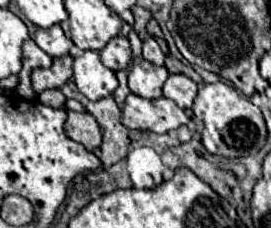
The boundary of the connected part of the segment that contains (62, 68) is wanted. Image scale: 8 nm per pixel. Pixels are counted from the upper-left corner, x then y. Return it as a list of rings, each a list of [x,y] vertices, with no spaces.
[[[70,55],[56,59],[52,63],[52,67],[48,67],[48,69],[34,69],[30,73],[32,89],[36,93],[42,93],[46,89],[60,89],[70,77],[72,77],[72,57]]]

